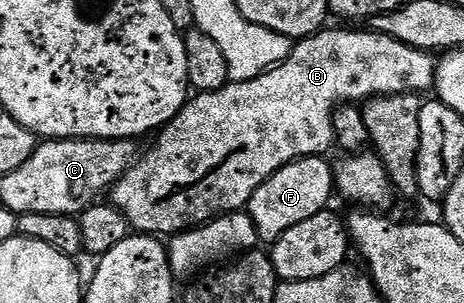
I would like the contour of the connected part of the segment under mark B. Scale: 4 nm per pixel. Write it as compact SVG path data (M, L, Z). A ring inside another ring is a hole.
M324 28L317 34L311 34L309 37L296 41L291 48L291 54L277 66L272 66L264 74L258 74L253 80L244 82L228 81L226 86L220 90L205 90L196 93L186 104L176 118L172 118L166 126L158 131L159 139L155 142L155 147L151 151L144 153L142 157L136 160L117 180L115 185L109 191L110 205L116 206L120 212L127 218L128 227L132 231L138 232L143 236L174 236L183 233L185 230L194 230L197 226L204 226L207 222L215 218L221 218L225 214L233 214L242 211L246 207L248 200L269 180L269 176L276 174L285 164L295 162L298 158L313 158L326 155L327 149L335 146L335 129L333 128L333 119L335 112L344 104L363 104L372 98L377 98L385 94L417 94L422 95L423 90L430 91L435 85L435 68L437 58L434 53L418 50L409 44L401 44L396 38L389 37L388 34L378 32L368 32L363 28L347 28L351 30L330 30Z

